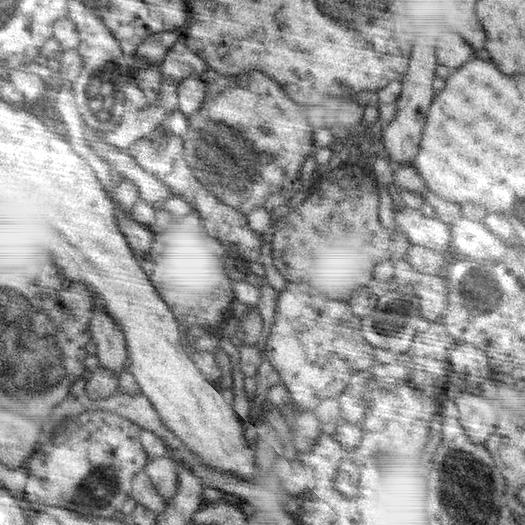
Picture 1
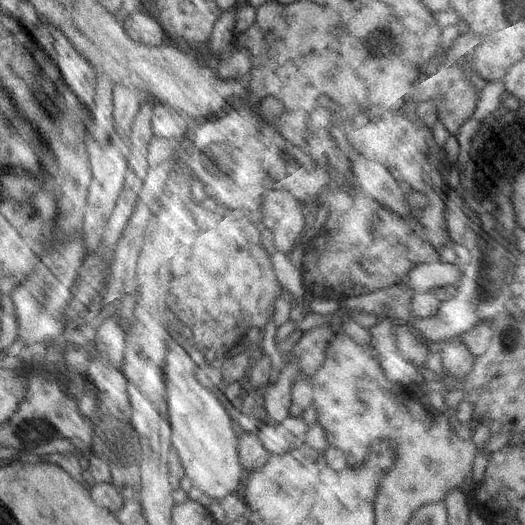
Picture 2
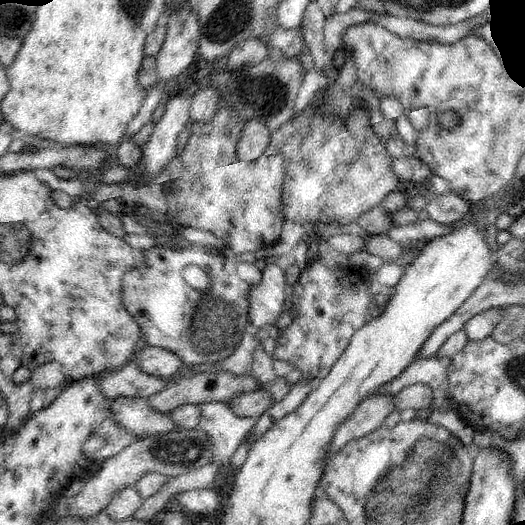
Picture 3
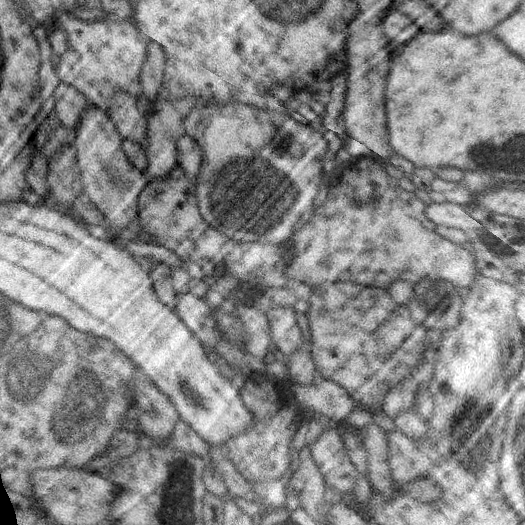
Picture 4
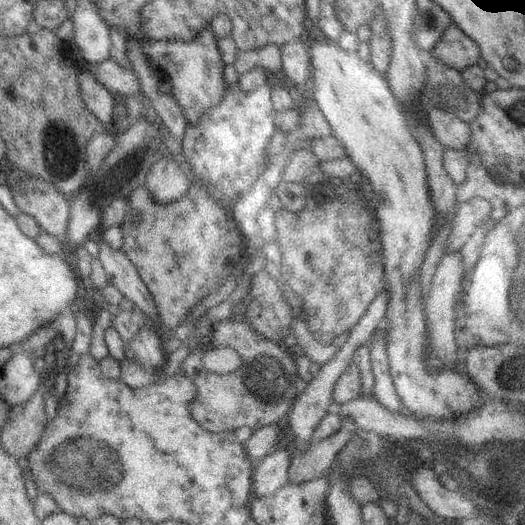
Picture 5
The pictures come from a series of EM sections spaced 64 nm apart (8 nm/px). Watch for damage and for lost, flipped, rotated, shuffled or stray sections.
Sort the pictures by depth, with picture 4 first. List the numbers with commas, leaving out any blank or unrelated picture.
4, 1, 3, 5, 2

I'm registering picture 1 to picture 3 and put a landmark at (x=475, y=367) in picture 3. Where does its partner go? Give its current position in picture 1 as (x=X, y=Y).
(x=113, y=447)

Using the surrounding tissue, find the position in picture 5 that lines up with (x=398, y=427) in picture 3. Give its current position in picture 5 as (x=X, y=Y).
(x=487, y=244)

